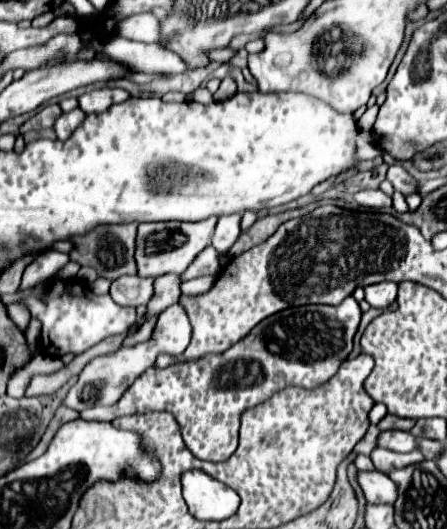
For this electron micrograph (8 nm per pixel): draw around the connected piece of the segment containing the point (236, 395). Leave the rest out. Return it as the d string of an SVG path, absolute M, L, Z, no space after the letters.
M350 295L340 305L302 305L302 307L288 307L270 315L268 319L260 321L242 341L232 345L228 351L218 355L204 355L202 359L194 361L178 361L164 369L150 367L142 373L134 385L126 391L126 395L112 407L92 407L80 413L82 419L112 422L116 417L124 415L140 415L150 411L168 411L174 415L176 423L180 425L182 439L186 447L198 457L206 461L224 461L228 459L238 445L238 427L242 411L266 401L280 389L288 385L298 385L304 389L314 389L328 381L340 367L340 363L352 351L352 339L360 323L360 307L358 301Z

